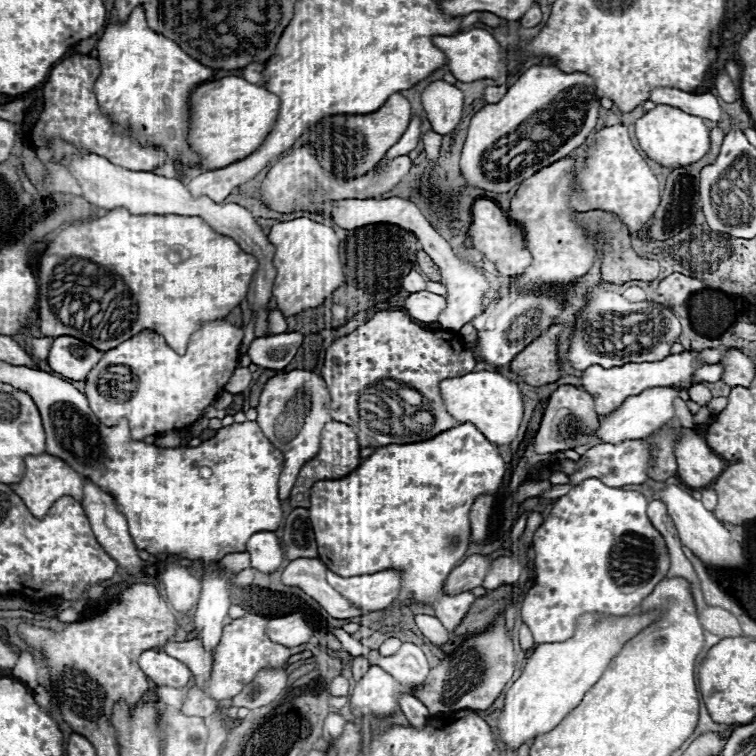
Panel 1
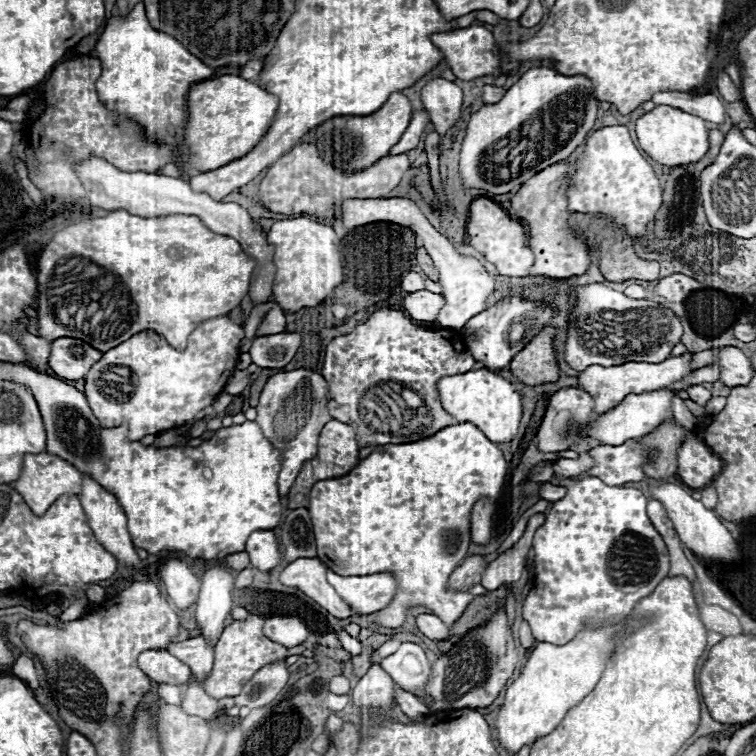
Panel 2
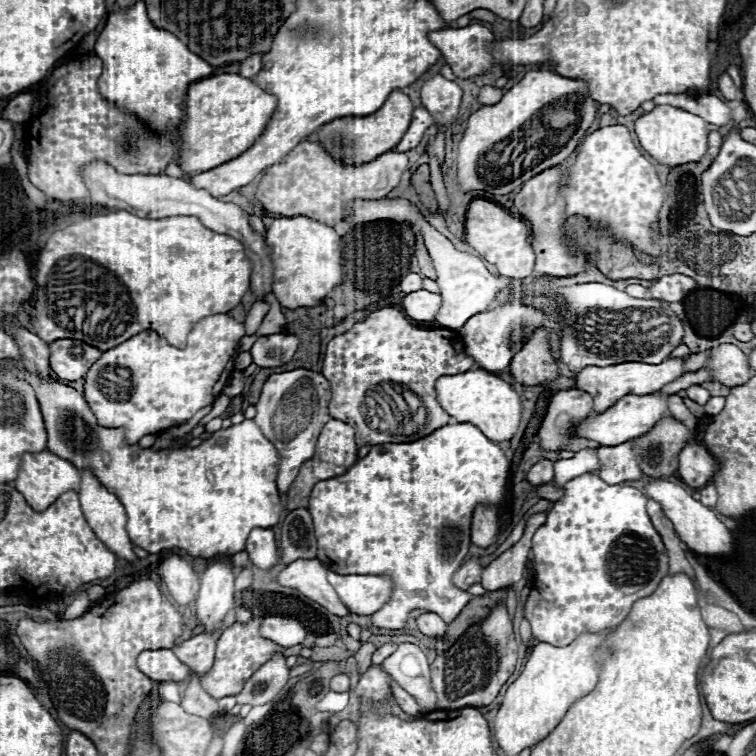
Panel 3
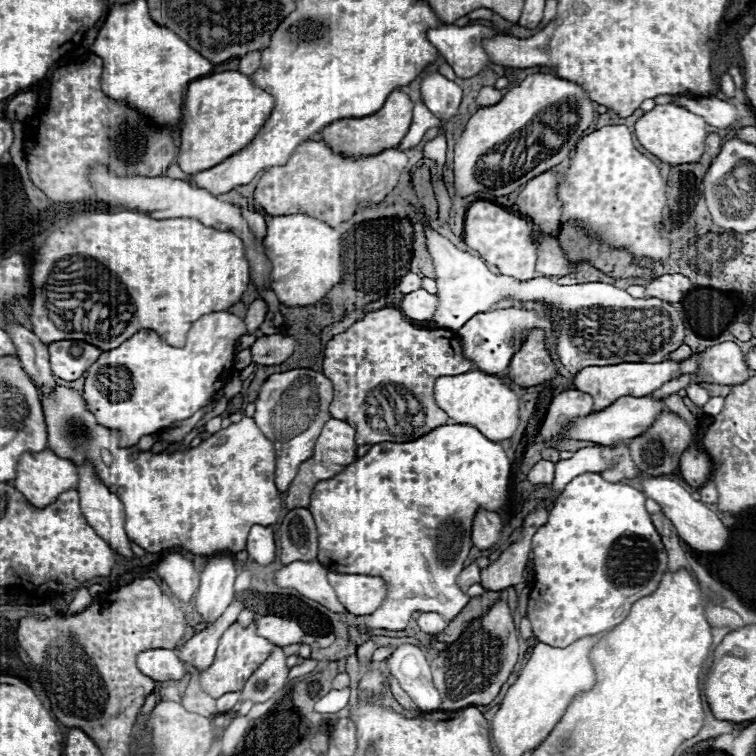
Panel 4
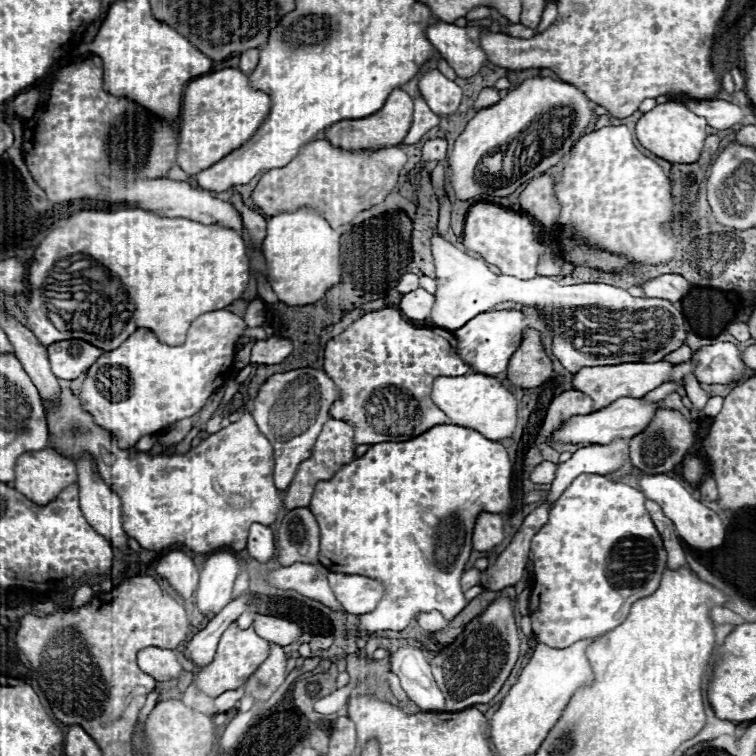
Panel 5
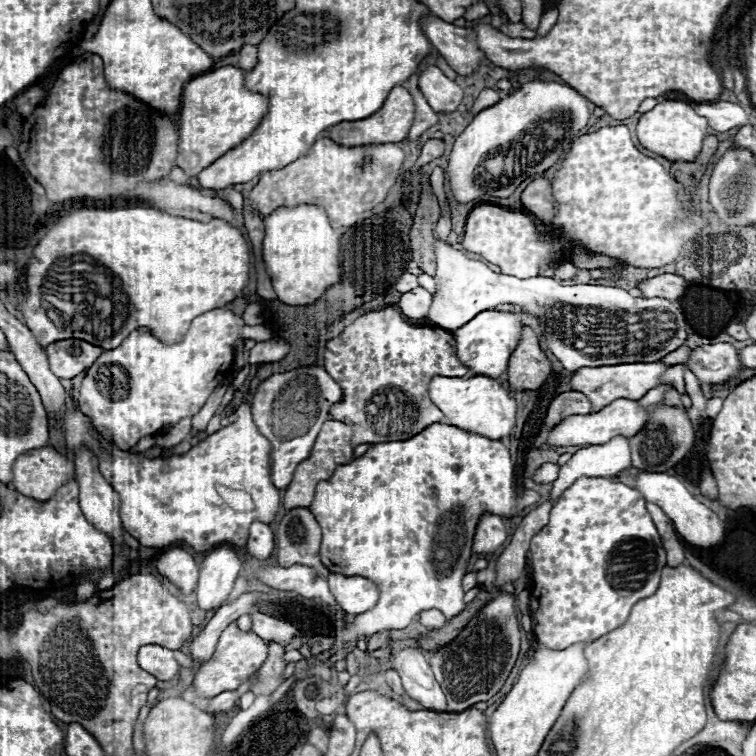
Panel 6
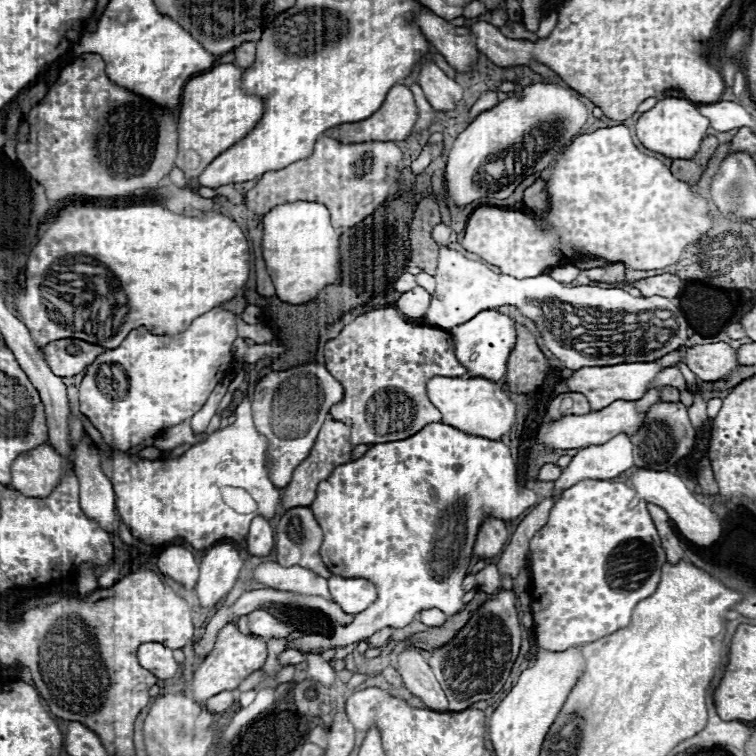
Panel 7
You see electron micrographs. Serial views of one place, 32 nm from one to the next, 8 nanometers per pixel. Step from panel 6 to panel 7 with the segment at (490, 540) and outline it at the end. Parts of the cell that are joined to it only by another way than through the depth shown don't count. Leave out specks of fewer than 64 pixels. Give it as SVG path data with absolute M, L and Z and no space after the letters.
M486 518L478 530L474 554L478 558L492 558L502 550L506 540L508 540L506 524L498 518Z

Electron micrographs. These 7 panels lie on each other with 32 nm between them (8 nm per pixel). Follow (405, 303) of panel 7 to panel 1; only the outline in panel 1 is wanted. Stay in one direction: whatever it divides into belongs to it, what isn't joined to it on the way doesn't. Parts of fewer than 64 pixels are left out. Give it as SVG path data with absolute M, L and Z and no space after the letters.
M414 292L406 300L406 310L414 320L432 324L438 320L440 312L446 308L446 298L432 292Z

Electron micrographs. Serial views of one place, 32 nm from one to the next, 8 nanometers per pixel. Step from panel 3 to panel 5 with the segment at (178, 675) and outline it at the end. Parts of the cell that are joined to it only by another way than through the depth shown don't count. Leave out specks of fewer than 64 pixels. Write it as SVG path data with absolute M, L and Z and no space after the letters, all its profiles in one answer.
M144 648L138 652L138 666L142 672L158 682L180 678L182 664L176 658L176 650L166 648Z

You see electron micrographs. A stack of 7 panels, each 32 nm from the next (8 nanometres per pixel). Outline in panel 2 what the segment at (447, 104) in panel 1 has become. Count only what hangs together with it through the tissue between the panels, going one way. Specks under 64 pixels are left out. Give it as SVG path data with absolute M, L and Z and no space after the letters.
M434 78L422 88L422 104L438 134L446 134L460 118L462 90L444 78Z

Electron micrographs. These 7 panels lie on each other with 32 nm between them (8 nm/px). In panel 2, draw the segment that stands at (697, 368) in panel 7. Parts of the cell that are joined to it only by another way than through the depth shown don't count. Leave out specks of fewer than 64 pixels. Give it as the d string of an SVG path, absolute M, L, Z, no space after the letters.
M722 346L714 366L720 366L720 382L724 382L730 388L746 386L754 376L750 358L742 354L740 348L734 346Z

